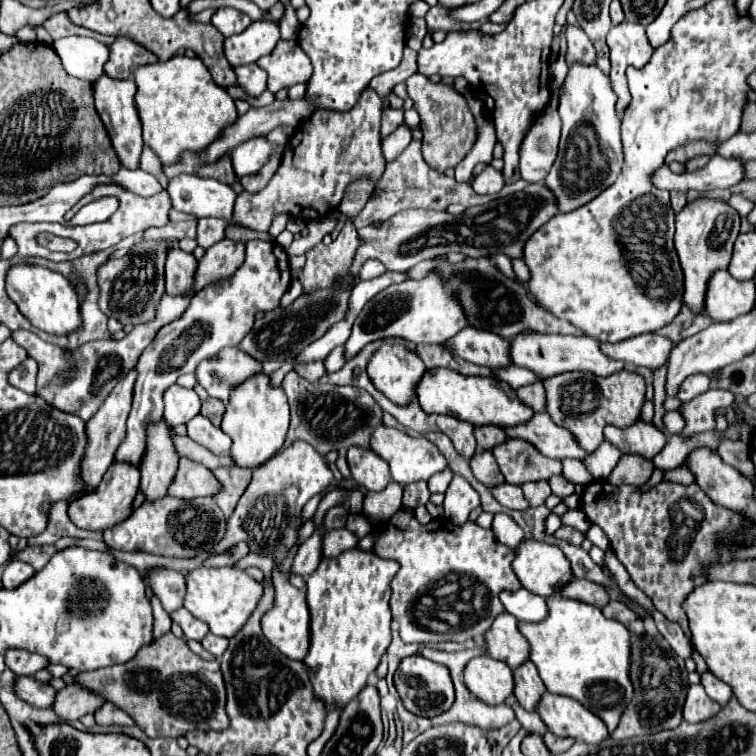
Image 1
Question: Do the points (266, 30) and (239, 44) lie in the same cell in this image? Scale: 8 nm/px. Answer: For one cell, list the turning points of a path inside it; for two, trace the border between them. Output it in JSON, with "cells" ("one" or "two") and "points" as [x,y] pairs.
{"cells":"one","points":[[238,42]]}

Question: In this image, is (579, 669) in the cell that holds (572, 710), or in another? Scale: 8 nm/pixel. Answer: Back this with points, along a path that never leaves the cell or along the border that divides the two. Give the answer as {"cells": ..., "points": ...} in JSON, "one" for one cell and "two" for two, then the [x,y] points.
{"cells":"two","points":[[547,692],[564,695],[579,701],[581,705],[584,705],[589,711],[592,711],[605,722],[610,734]]}

